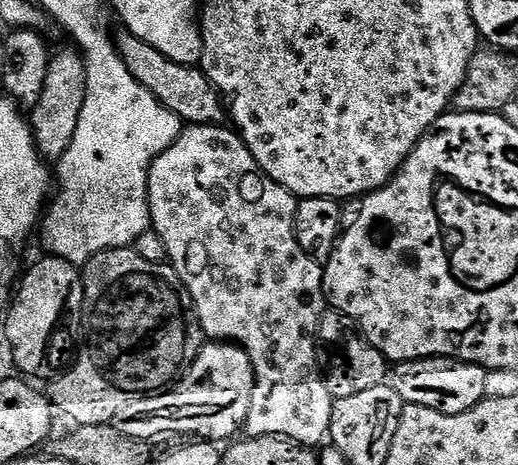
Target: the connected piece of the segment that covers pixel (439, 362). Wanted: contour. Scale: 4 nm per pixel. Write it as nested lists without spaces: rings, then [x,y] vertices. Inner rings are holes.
[[[439,357],[397,364],[392,371],[392,386],[396,393],[400,393],[403,404],[415,403],[436,409],[445,415],[455,415],[472,409],[487,398],[486,378],[488,372],[484,367],[478,367],[474,363],[461,363],[459,359]]]

